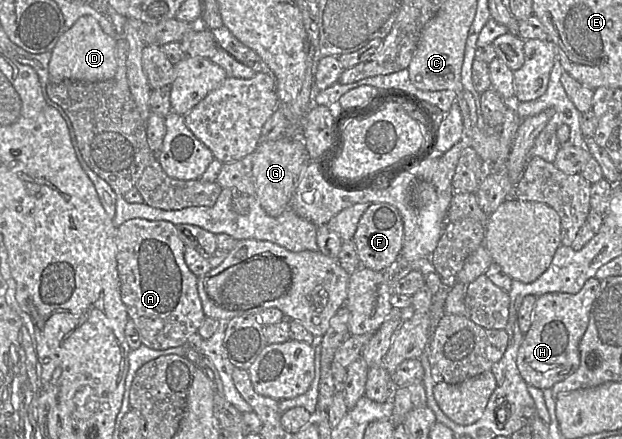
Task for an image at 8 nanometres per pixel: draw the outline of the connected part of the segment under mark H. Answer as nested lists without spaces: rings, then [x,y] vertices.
[[[591,277],[578,293],[546,293],[537,297],[531,326],[524,334],[516,360],[519,372],[528,386],[551,389],[578,369],[579,343],[587,330],[590,310],[599,290],[600,280]]]

